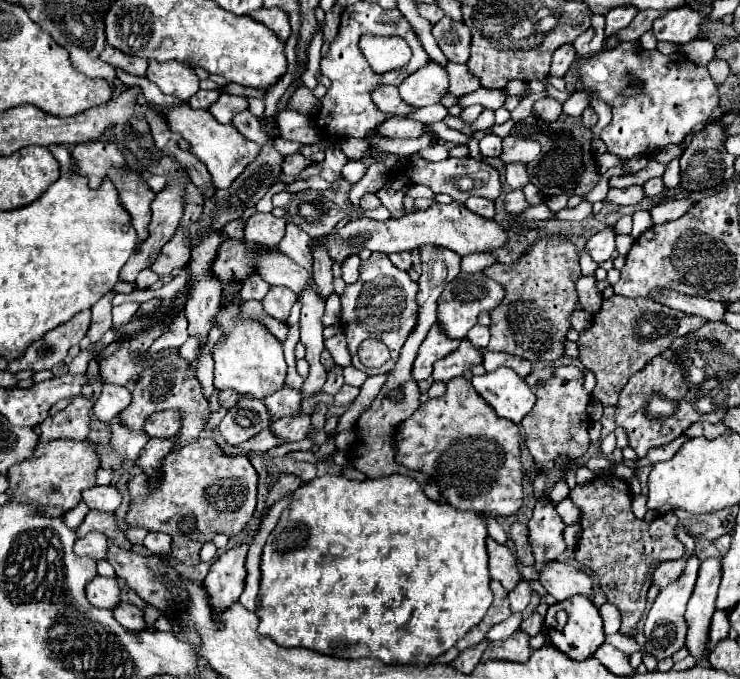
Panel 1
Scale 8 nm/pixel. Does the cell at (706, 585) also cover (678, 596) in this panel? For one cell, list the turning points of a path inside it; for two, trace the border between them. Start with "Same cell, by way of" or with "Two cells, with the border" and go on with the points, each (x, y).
Two cells, with the border (685, 646), (687, 631), (685, 612), (698, 578), (701, 563)

